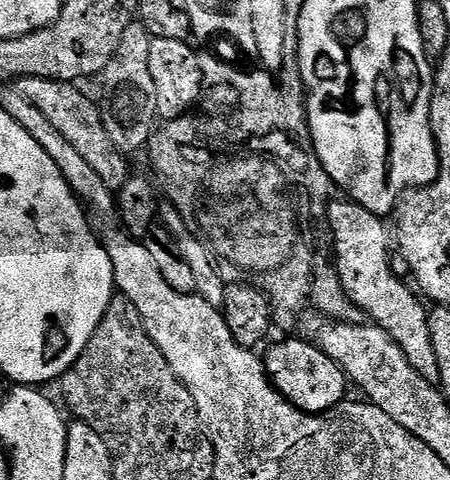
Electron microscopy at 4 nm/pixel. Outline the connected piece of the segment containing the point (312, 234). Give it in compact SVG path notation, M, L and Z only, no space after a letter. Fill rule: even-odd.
M250 70L250 80L242 80L242 75L234 76L230 92L222 96L222 100L230 100L230 96L234 96L234 100L230 100L230 108L222 108L218 116L214 116L214 112L201 112L195 106L175 120L163 123L162 132L161 128L155 131L148 143L150 160L154 163L153 175L161 191L163 188L166 192L190 192L186 201L173 201L174 209L180 218L184 218L184 226L188 226L196 239L205 241L219 261L231 260L246 275L243 277L249 283L265 292L275 317L292 316L311 305L315 311L332 320L347 324L365 323L365 312L348 298L334 264L334 235L326 214L332 200L332 181L311 151L302 76L286 72L286 96L282 96L278 89L278 80L269 71ZM242 92L246 92L246 104L238 104L238 100L242 100ZM262 128L270 128L270 132L266 132L266 136L270 136L270 148L262 148L262 144L258 144L258 156L262 156L262 160L242 156L242 144L226 148L226 140L218 140L218 136L214 136L214 144L210 144L210 136L206 136L206 132L222 132L222 136L230 136L230 140L242 140L242 136L262 132Z

